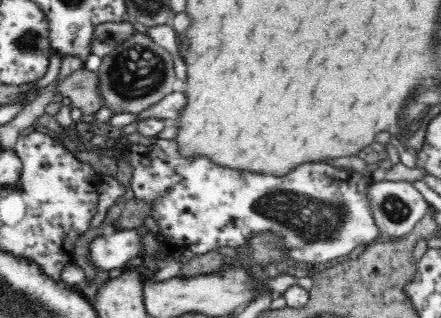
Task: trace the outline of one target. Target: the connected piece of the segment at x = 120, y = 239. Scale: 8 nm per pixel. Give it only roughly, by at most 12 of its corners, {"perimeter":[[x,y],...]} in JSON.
{"perimeter":[[135,229],[115,230],[89,243],[95,271],[110,272],[143,251]]}

